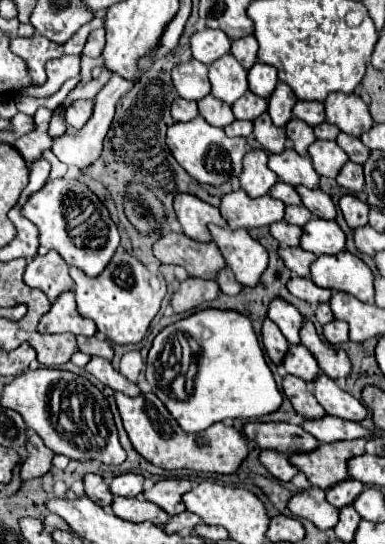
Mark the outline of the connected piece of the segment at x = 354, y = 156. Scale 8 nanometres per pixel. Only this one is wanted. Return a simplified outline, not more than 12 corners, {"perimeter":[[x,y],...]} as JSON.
{"perimeter":[[339,133],[337,145],[359,165],[369,159],[369,149],[359,137]]}

